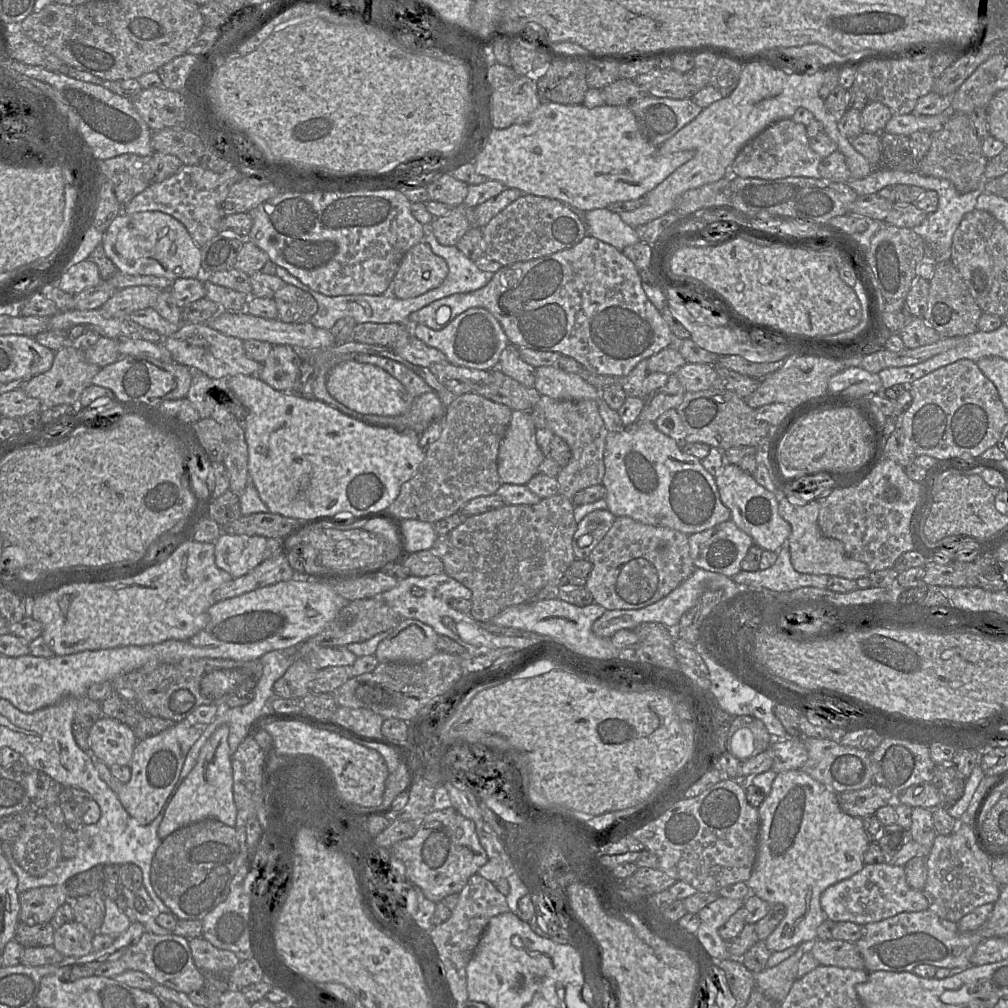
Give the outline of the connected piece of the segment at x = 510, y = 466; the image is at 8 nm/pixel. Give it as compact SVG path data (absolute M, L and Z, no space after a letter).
M513 410L498 452L502 484L527 485L545 458L537 444L531 411Z

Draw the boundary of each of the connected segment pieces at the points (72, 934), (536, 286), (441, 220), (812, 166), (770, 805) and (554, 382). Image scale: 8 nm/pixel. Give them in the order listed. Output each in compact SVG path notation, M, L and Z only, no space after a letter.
M73 920L54 931L53 947L65 958L80 958L93 952L94 933Z
M586 235L575 246L537 259L502 266L482 288L438 299L409 315L407 323L441 330L470 308L488 310L501 324L509 342L518 348L557 352L574 358L595 374L627 376L642 360L671 346L674 335L646 296L634 263L622 251Z
M464 204L452 208L444 216L434 217L431 226L434 236L441 245L456 245L470 229L470 223L465 216Z
M792 118L781 119L746 143L739 151L730 167L730 176L741 178L760 178L766 180L776 180L786 177L808 177L821 178L819 165L822 159L810 148L810 139L807 135L806 126L796 123Z
M793 769L777 773L771 787L771 791L758 807L759 812L759 841L756 861L750 878L745 882L750 888L751 895L756 895L771 905L781 904L785 907L786 915L778 927L765 940L767 948L774 951L783 951L790 946L798 946L802 942L817 938L817 928L827 918L820 905L821 894L831 885L847 879L864 867L863 854L867 850L870 841L863 827L863 818L853 817L846 814L839 806L838 794L828 789L824 784L812 778L801 769Z
M555 366L536 368L535 388L541 395L555 400L597 401L600 398L600 390L580 375L565 372Z

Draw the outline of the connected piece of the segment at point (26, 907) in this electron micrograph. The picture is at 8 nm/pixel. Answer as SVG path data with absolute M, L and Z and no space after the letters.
M64 885L29 889L19 893L18 898L19 921L28 925L50 922L57 909L68 902Z

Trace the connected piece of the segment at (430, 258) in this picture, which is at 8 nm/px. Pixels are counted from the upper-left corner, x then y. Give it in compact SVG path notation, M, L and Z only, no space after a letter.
M425 241L408 249L393 276L394 295L400 299L420 296L440 286L448 275L444 258L436 255Z

